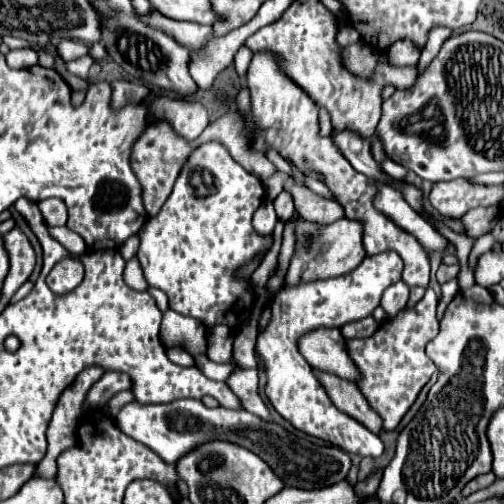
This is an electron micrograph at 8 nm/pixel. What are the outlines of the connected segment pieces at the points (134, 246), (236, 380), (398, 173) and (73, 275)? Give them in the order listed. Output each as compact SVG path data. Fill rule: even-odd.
M138 235L130 237L121 247L119 247L119 252L125 261L130 260L138 251L140 245L140 239Z
M231 359L231 365L235 369L233 369L233 373L229 375L229 379L225 383L241 399L245 411L249 411L249 413L261 417L263 421L267 421L269 411L267 411L263 399L257 393L257 369L243 369L233 359Z
M391 159L383 161L383 163L381 163L381 167L383 167L391 177L395 177L395 179L405 179L405 175L407 175L405 167L403 167L403 165L399 165L399 163L395 163L395 161L391 161Z
M73 257L73 259L59 261L51 269L51 273L47 275L47 285L53 293L63 295L67 291L73 291L73 287L77 287L81 279L83 279L83 263Z

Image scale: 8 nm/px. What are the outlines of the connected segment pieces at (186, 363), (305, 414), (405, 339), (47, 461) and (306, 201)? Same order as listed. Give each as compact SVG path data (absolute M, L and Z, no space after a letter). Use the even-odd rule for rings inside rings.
M171 347L171 349L167 349L167 355L169 355L169 359L171 359L173 363L177 363L177 365L181 365L181 367L191 367L191 365L193 365L193 357L191 357L191 353L185 351L185 349Z
M385 251L381 255L365 257L363 263L351 271L349 275L301 283L297 287L285 287L277 293L273 301L273 315L269 323L269 335L263 333L263 341L257 345L257 353L265 363L265 395L269 397L275 411L287 419L295 429L313 435L317 439L329 441L331 445L341 447L347 453L357 453L361 457L379 457L383 453L383 443L379 435L371 433L367 427L351 419L349 415L337 411L325 389L313 375L311 365L301 357L297 349L297 337L309 329L317 327L343 327L345 323L369 317L375 307L379 307L381 293L397 283L403 273L401 257L393 251Z
M427 287L427 293L415 307L405 307L395 315L395 319L385 319L371 337L345 339L347 353L361 373L357 387L367 399L369 407L383 419L383 431L393 431L399 425L403 415L415 403L423 385L437 369L435 363L425 355L425 345L439 333L435 307L437 293Z
M95 365L83 369L81 375L77 375L77 379L59 397L47 429L49 447L47 447L47 452L37 467L37 475L41 473L45 477L53 477L57 473L57 457L65 449L75 445L75 427L77 427L77 417L81 413L83 399L85 399L89 387L95 381L99 381L103 373L105 373L105 369L95 367Z
M293 177L283 183L283 189L293 195L295 211L304 220L331 224L344 217L344 209L337 202L325 199L303 185L297 185Z

